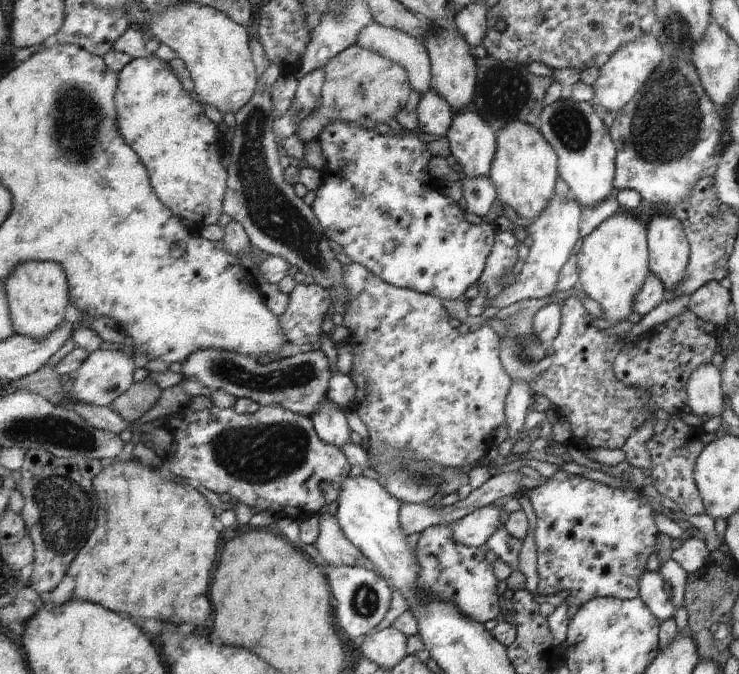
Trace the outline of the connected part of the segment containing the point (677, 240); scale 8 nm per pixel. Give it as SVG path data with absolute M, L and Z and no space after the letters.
M660 212L652 216L647 228L650 272L662 281L665 290L674 288L686 276L690 254L684 227L671 214Z

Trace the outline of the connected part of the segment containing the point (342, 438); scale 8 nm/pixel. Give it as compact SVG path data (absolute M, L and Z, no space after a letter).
M332 398L324 400L324 404L310 416L318 434L330 444L344 449L352 442L352 428L346 411L342 410Z

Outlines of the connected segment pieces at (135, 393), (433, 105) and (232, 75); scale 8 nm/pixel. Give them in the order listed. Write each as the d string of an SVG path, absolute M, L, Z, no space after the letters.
M146 378L142 382L136 382L126 394L112 404L111 408L125 416L128 422L134 422L144 418L160 402L162 394L162 386L156 380Z
M436 90L423 95L416 112L420 120L419 131L426 132L433 139L447 136L456 114L450 102Z
M180 2L164 12L150 14L150 29L160 43L169 45L186 64L195 82L199 99L224 114L237 115L250 104L258 91L258 68L250 48L250 29L232 20L214 6L198 2Z

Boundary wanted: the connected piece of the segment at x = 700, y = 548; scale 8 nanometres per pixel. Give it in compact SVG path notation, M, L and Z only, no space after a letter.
M689 537L675 544L671 558L676 560L687 574L697 576L701 574L703 566L709 562L709 553L704 540Z

